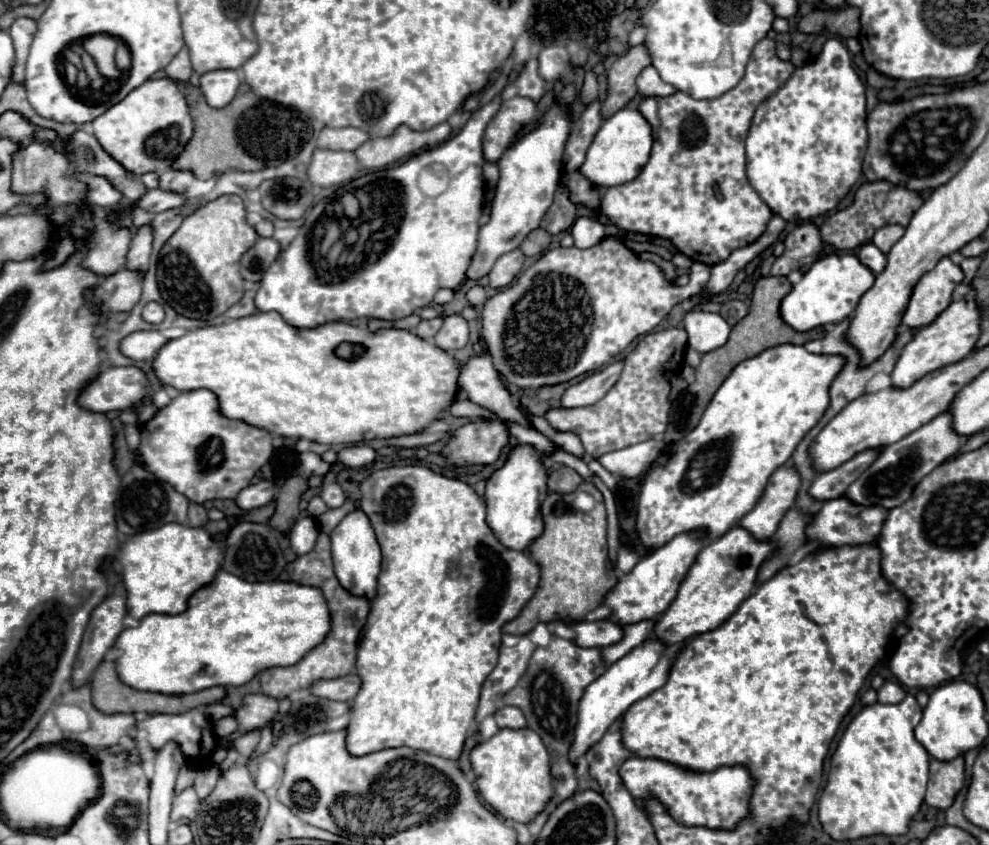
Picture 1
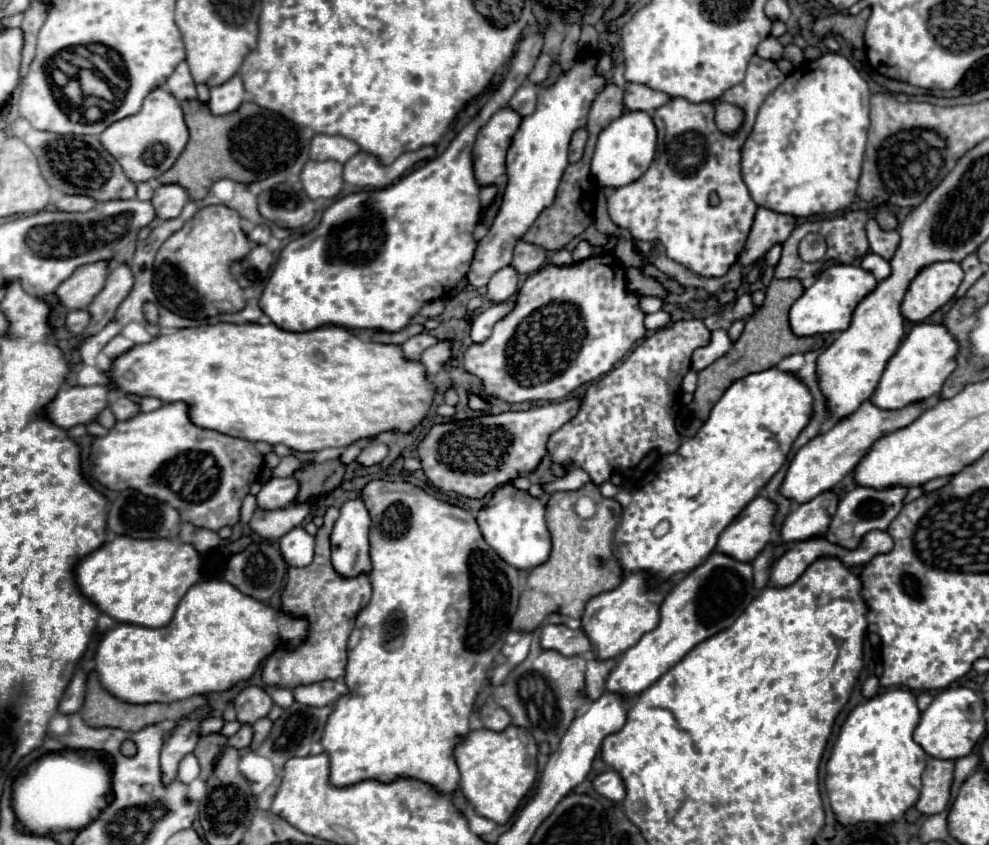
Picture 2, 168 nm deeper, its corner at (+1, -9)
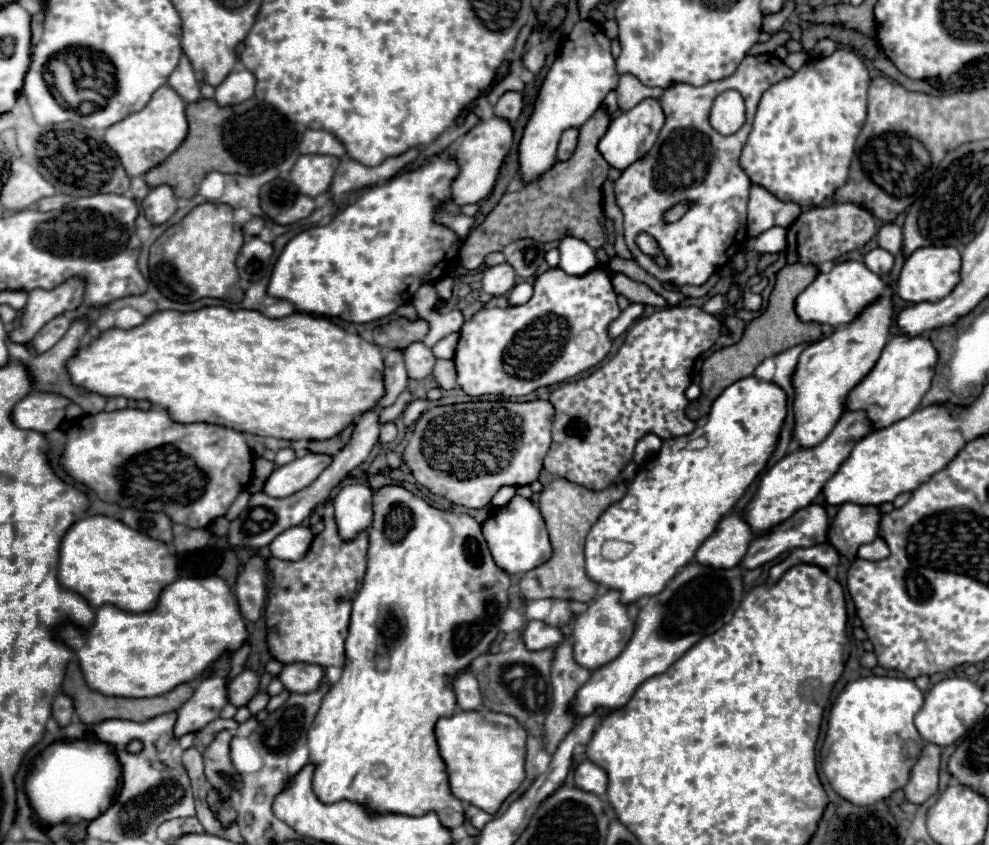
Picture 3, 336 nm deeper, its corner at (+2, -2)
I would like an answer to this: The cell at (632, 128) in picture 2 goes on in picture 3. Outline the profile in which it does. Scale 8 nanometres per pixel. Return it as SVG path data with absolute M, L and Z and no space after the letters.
M647 98L647 100L639 102L635 108L631 108L629 112L621 112L619 116L615 116L611 120L607 134L599 142L599 152L613 168L625 170L627 166L631 166L635 160L639 160L641 156L645 156L649 152L649 148L655 144L663 124L665 124L665 114L663 114L659 100Z

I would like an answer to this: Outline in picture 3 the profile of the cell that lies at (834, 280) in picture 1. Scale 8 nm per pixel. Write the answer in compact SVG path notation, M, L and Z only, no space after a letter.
M847 260L837 264L831 272L819 274L797 298L795 310L801 320L817 322L817 324L831 324L843 326L853 322L869 304L879 300L885 292L885 282L871 272L863 262Z

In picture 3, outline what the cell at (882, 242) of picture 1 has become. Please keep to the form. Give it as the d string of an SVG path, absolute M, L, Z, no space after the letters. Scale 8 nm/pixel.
M883 224L879 234L877 234L877 242L883 250L891 252L893 256L901 252L903 248L903 234L901 234L901 228L897 224Z

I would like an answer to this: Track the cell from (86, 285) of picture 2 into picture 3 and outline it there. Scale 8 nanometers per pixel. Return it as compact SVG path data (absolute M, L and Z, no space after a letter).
M71 278L53 290L33 290L29 292L27 306L21 312L19 326L9 332L9 340L17 344L29 344L49 320L65 312L77 310L81 304L83 282L77 278Z

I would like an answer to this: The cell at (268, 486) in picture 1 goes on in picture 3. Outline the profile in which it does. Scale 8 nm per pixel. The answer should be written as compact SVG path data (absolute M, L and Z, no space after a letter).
M309 452L303 458L295 458L293 462L277 468L267 484L265 494L273 498L285 498L291 496L303 488L307 488L311 482L317 480L317 476L333 462L333 456L327 454L313 454Z

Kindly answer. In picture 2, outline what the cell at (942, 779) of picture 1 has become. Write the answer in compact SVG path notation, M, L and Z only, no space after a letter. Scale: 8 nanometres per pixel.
M930 757L922 775L922 791L916 809L924 815L942 813L950 801L952 781L954 781L954 761Z

